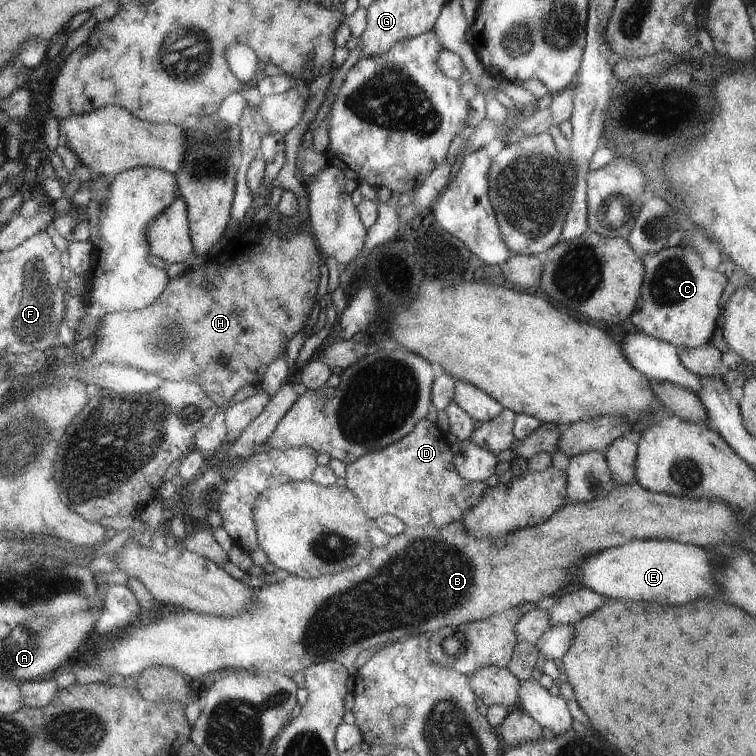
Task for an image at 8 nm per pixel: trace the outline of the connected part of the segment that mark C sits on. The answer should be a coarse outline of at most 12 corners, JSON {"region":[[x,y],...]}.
{"region":[[689,246],[640,257],[629,320],[715,376],[725,276]]}

